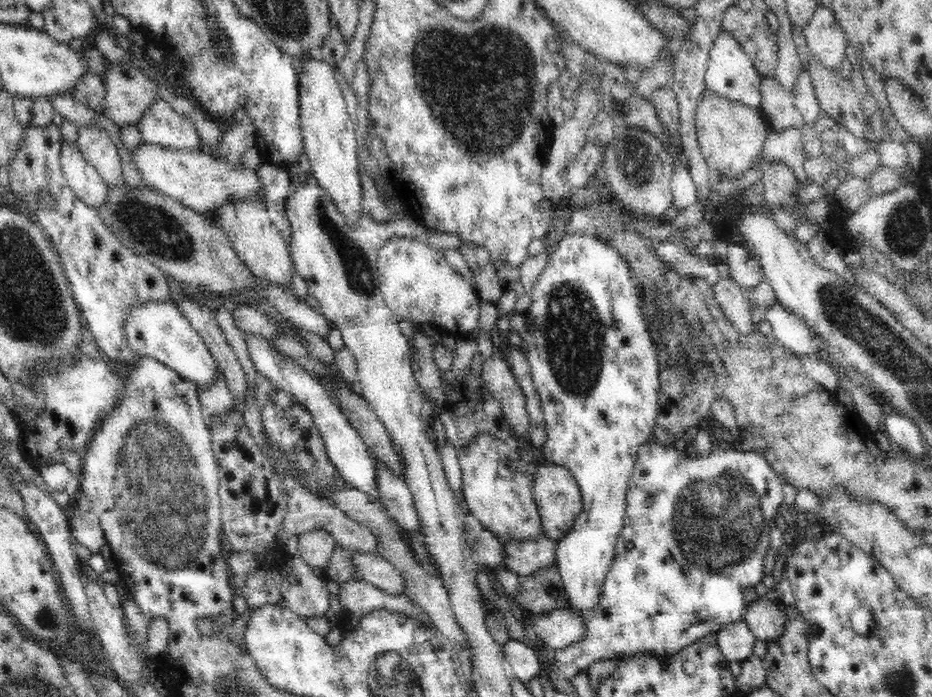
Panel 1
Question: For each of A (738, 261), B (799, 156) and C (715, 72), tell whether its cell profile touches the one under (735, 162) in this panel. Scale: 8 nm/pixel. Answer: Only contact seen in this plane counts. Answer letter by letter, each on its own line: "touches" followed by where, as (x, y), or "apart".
A: apart
B: touches (765, 143)
C: touches (731, 100)

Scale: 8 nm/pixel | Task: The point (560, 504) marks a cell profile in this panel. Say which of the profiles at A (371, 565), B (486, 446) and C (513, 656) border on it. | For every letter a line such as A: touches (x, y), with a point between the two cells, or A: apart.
A: apart
B: touches (537, 504)
C: apart

